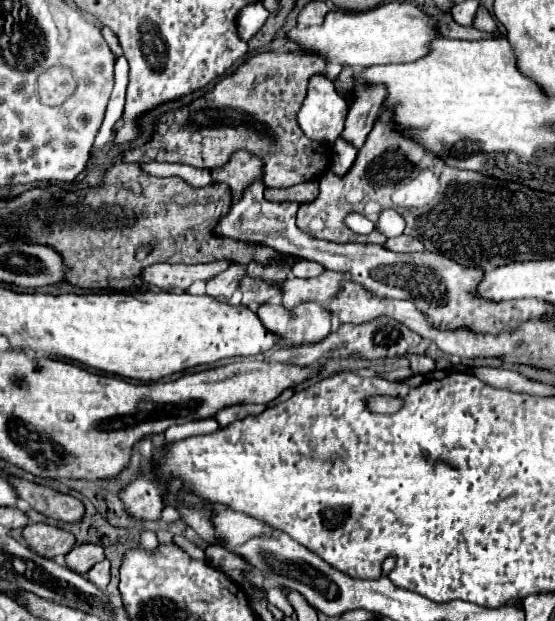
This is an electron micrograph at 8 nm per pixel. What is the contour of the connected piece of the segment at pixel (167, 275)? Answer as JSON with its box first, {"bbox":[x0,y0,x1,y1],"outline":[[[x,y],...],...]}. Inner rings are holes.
{"bbox":[142,260,224,290],"outline":[[[220,260],[208,264],[154,264],[142,272],[142,280],[146,284],[154,284],[158,290],[182,288],[186,290],[196,280],[208,280],[216,274],[224,272],[224,264]]]}

